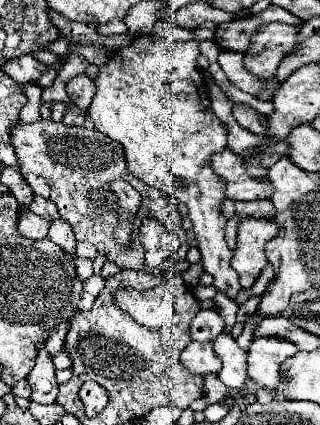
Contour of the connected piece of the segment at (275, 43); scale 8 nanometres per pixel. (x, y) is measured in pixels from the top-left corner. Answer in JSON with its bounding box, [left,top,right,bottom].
[245,23,299,81]

